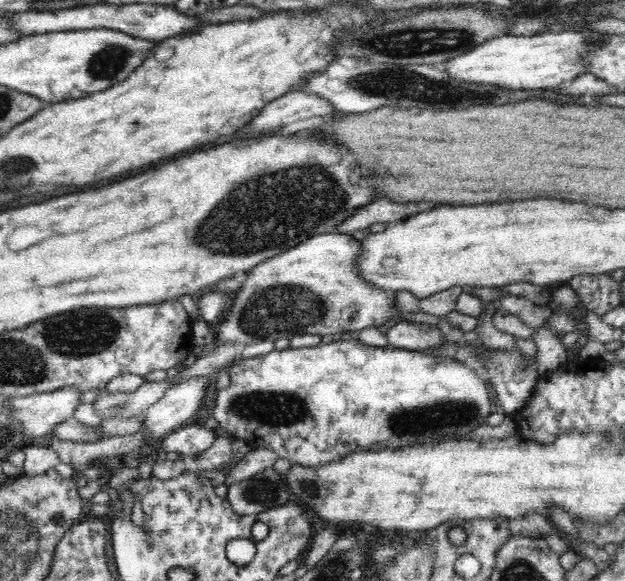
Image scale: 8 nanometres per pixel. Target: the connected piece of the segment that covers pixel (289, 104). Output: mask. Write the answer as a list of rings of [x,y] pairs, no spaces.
[[[290,92],[284,94],[272,102],[268,102],[258,116],[254,116],[254,120],[250,124],[246,124],[244,128],[240,128],[238,132],[268,132],[268,130],[276,130],[280,126],[288,126],[296,120],[306,120],[312,116],[326,116],[334,112],[332,104],[320,100],[318,96],[310,96],[310,94],[300,94],[300,92]]]

